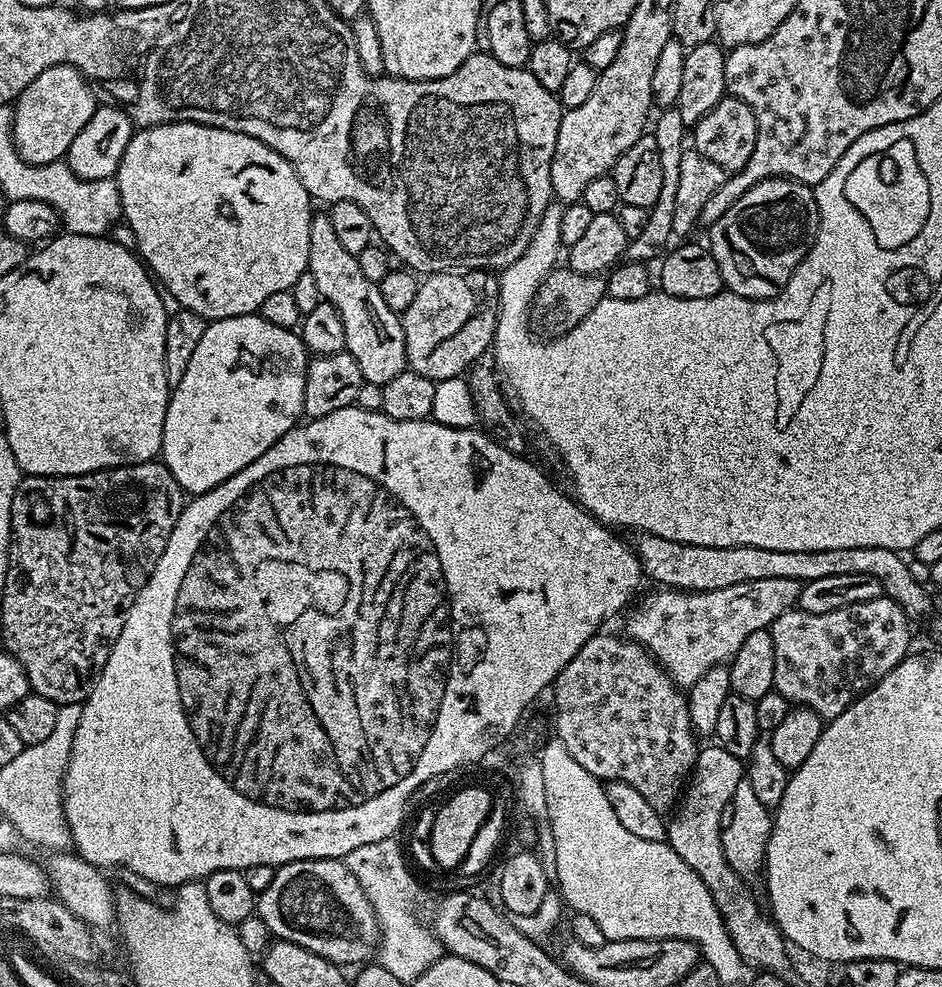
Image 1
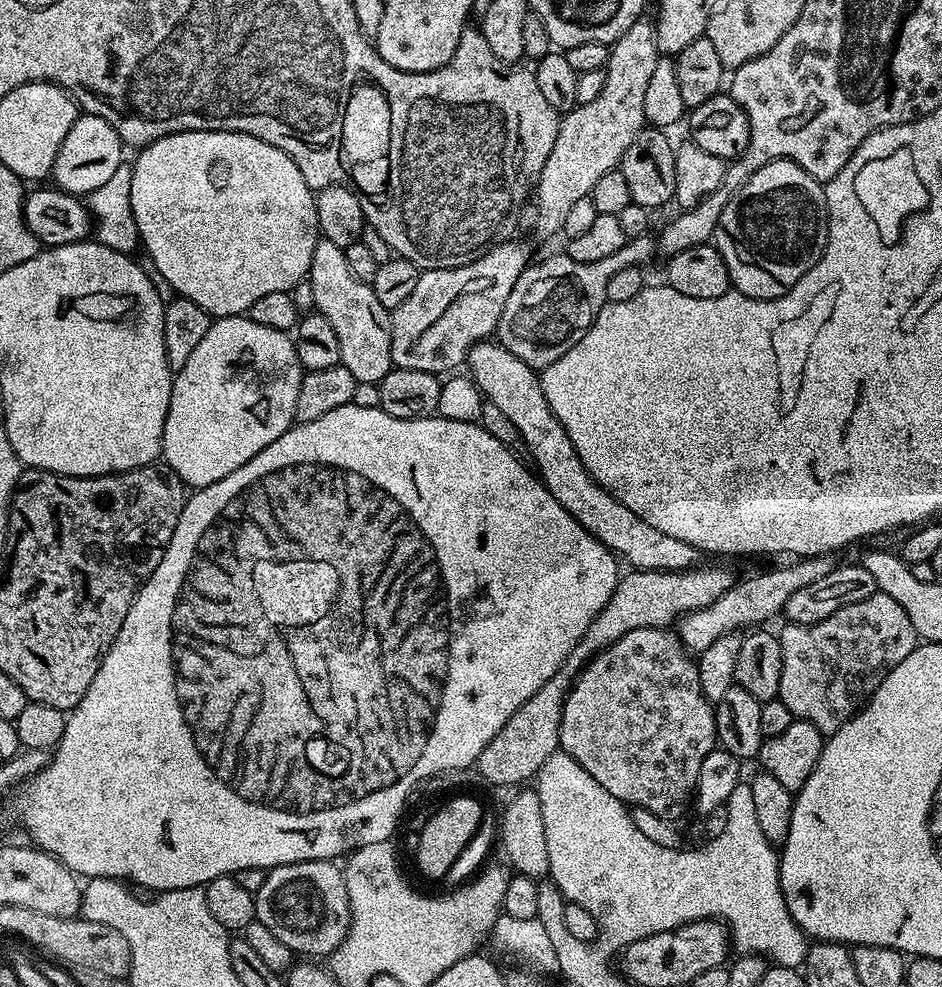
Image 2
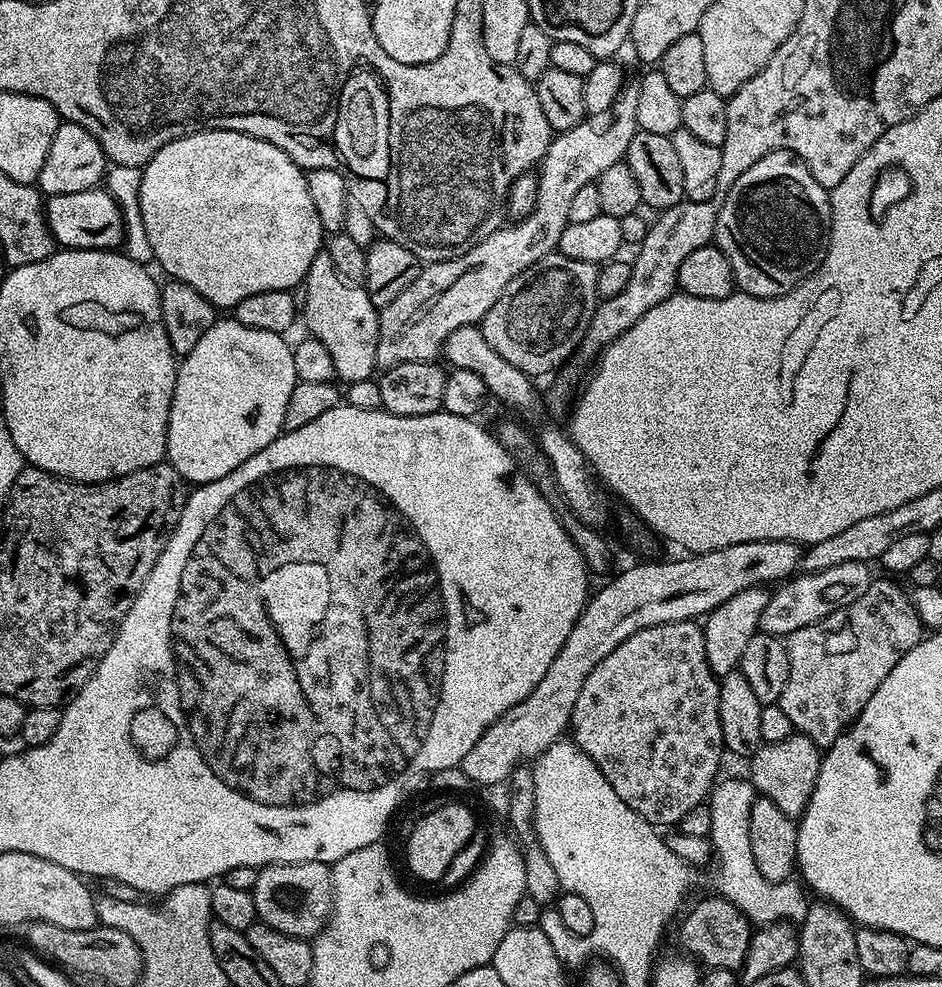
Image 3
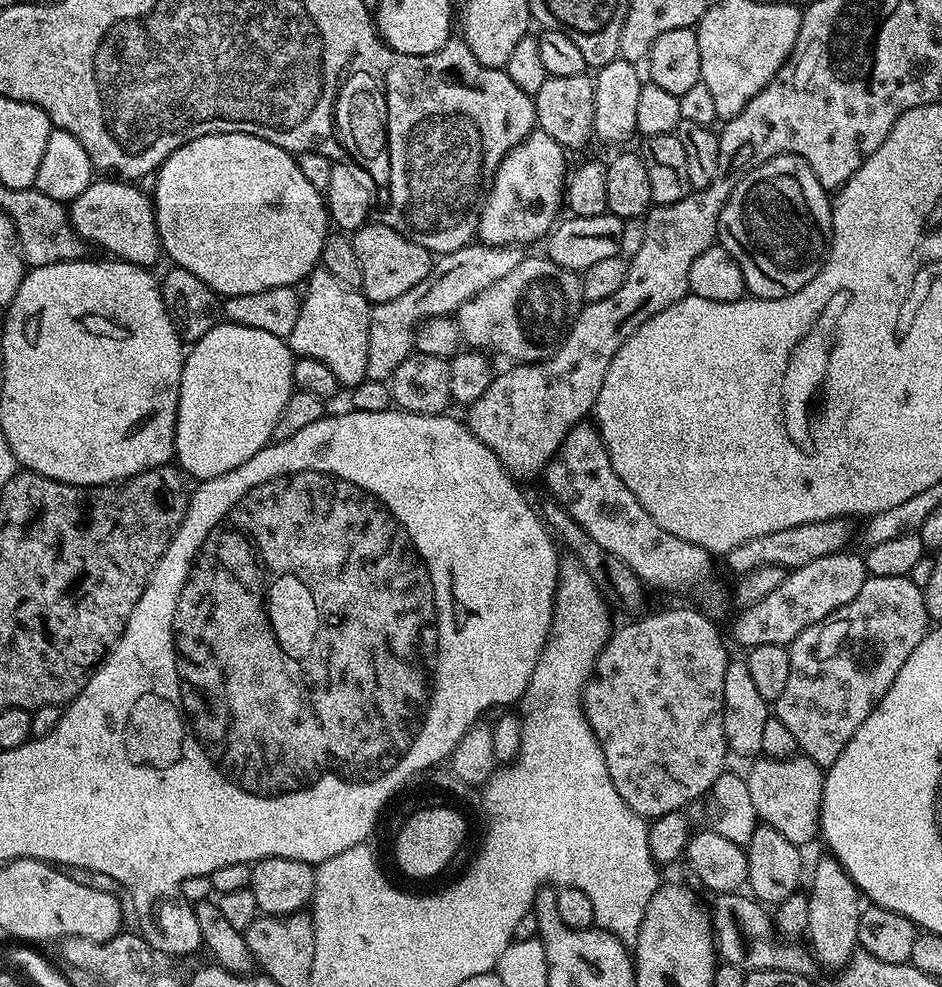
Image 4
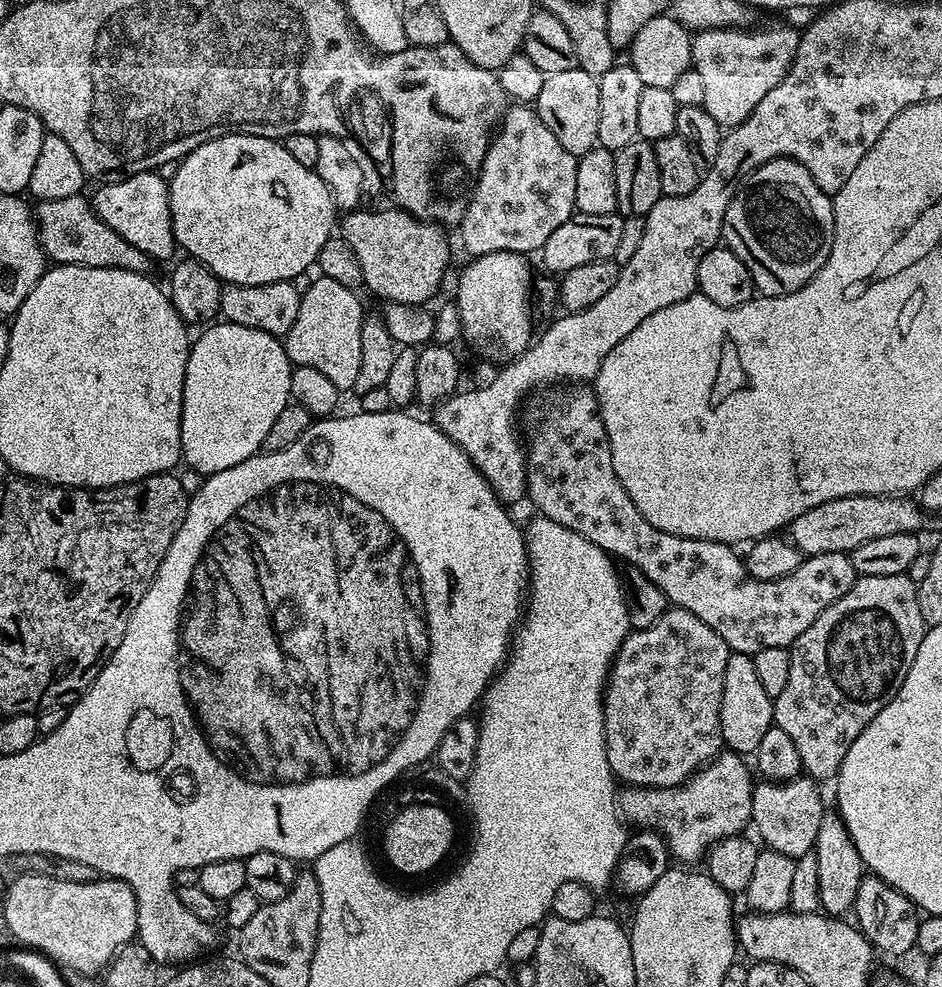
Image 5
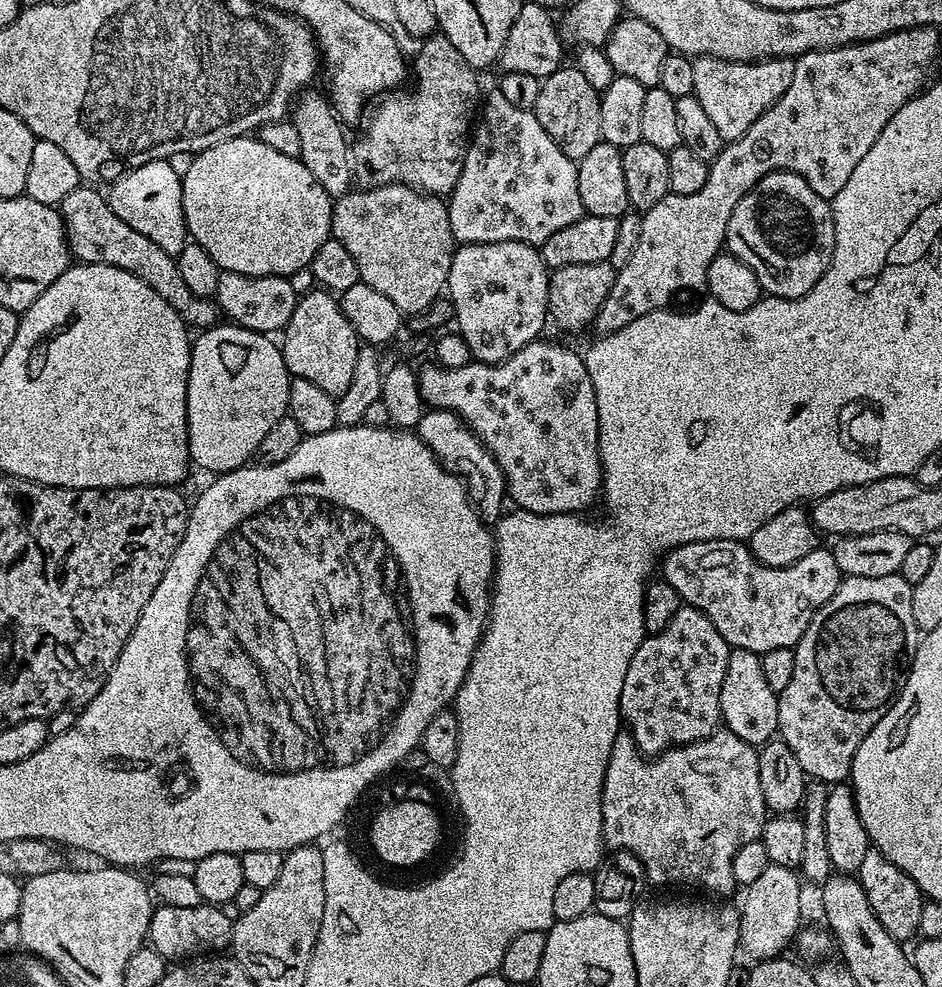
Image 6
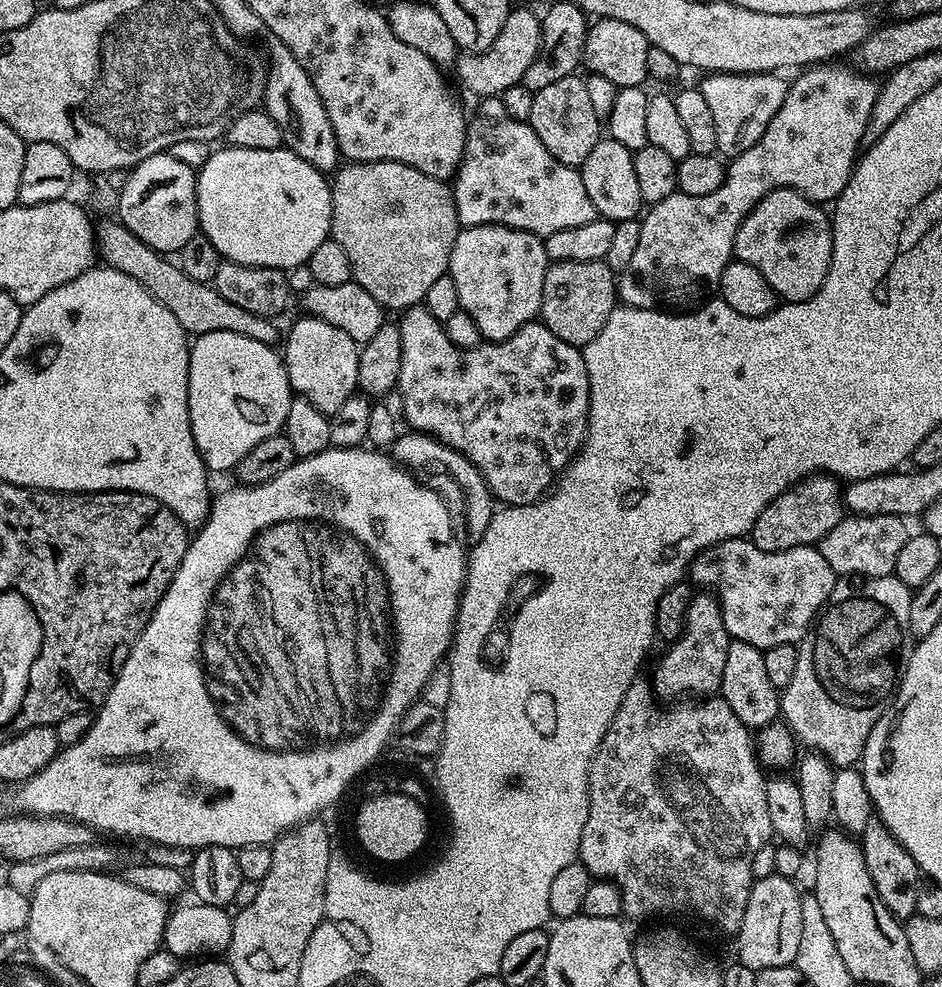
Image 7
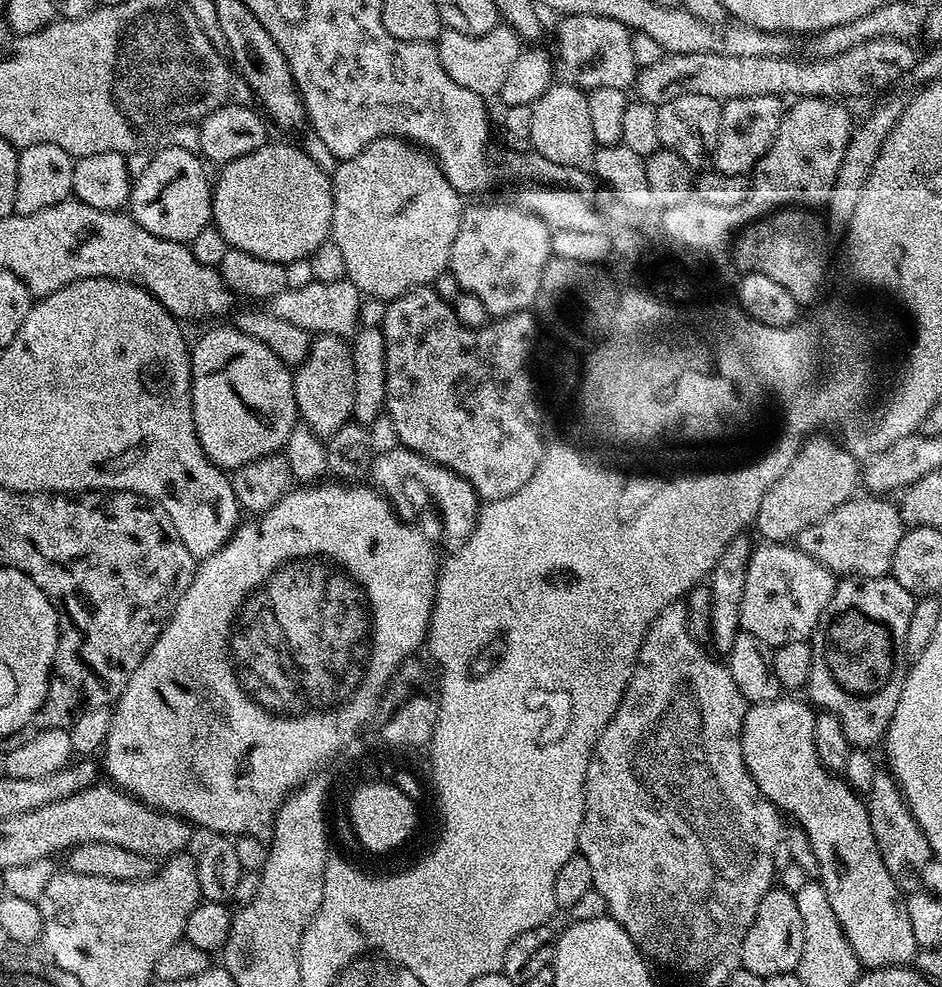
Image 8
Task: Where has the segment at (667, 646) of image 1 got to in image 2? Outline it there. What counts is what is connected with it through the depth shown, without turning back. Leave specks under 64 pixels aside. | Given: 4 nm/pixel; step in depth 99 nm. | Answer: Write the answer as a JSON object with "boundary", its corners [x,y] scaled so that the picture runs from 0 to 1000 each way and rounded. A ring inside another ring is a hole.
{"boundary":[[[882,562],[877,563],[855,563],[842,566],[841,571],[833,575],[820,575],[816,580],[807,580],[804,584],[794,584],[791,588],[782,587],[762,610],[754,610],[745,618],[730,620],[727,624],[721,625],[720,643],[726,651],[727,657],[736,663],[742,663],[754,655],[754,650],[762,650],[762,646],[769,644],[770,640],[786,640],[797,637],[799,634],[807,634],[810,628],[818,624],[827,625],[832,619],[832,614],[839,602],[846,598],[852,598],[855,594],[861,594],[868,590],[877,582],[881,582],[885,574]]]}

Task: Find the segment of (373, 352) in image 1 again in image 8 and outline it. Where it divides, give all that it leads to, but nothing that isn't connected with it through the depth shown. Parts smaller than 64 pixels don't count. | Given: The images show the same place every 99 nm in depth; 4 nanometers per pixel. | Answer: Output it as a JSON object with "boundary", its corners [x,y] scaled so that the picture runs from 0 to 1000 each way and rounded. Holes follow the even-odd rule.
{"boundary":[[[335,340],[327,362],[313,374],[310,394],[317,425],[326,434],[333,436],[333,440],[338,440],[345,448],[355,440],[359,440],[359,436],[363,436],[363,432],[374,426],[376,415],[376,363],[370,345],[360,340]]]}

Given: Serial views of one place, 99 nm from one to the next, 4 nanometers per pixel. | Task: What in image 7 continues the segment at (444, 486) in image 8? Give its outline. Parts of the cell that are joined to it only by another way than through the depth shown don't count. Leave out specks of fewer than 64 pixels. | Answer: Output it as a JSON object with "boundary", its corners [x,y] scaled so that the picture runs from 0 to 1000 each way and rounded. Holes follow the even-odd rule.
{"boundary":[[[433,436],[416,449],[414,461],[443,483],[468,482],[471,486],[481,486],[493,497],[493,527],[497,530],[498,543],[496,546],[504,549],[512,545],[512,541],[516,541],[516,533],[520,533],[520,525],[524,518],[524,504],[514,487],[514,481],[489,458],[473,452],[460,442],[453,442],[450,438]]]}

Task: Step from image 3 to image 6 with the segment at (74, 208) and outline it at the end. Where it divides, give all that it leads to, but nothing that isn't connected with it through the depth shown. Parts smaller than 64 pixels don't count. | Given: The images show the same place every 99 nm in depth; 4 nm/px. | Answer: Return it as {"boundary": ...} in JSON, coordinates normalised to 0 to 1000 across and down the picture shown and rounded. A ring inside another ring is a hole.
{"boundary":[[[160,162],[145,170],[138,170],[126,182],[114,191],[115,207],[134,225],[134,229],[142,229],[146,237],[155,237],[159,245],[172,249],[176,257],[188,259],[193,249],[201,246],[200,230],[195,224],[193,209],[193,188],[195,183],[192,175],[187,174],[186,165],[178,162]]]}

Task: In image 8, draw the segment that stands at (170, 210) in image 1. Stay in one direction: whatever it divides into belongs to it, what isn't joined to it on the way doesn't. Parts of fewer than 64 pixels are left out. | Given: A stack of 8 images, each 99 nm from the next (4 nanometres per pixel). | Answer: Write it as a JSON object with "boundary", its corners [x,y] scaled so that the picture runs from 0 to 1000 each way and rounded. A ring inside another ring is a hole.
{"boundary":[[[286,144],[280,149],[237,167],[232,171],[232,174],[234,183],[228,183],[225,197],[225,221],[228,231],[235,235],[245,250],[252,251],[253,253],[261,253],[274,261],[282,261],[299,268],[306,268],[310,263],[330,259],[333,253],[338,253],[340,246],[349,242],[352,234],[352,183],[350,178],[344,175],[330,162],[322,149],[316,148],[316,150],[313,150],[310,146],[292,146],[292,144]]]}

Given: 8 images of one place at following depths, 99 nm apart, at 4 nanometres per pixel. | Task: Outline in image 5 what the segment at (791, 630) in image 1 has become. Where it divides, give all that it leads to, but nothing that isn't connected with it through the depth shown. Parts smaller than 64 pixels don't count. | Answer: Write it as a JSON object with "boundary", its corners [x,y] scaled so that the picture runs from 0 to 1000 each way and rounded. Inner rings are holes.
{"boundary":[[[964,583],[913,584],[907,590],[907,594],[902,594],[902,598],[898,598],[898,602],[894,602],[894,606],[890,606],[890,610],[885,610],[885,614],[877,614],[877,618],[873,618],[873,622],[868,622],[864,634],[860,634],[860,638],[856,638],[856,642],[851,642],[851,646],[847,646],[845,651],[841,653],[839,658],[841,662],[839,687],[834,691],[830,703],[822,706],[820,728],[823,737],[834,740],[834,745],[847,759],[847,768],[851,768],[852,781],[861,786],[863,790],[867,792],[886,791],[887,786],[892,783],[894,768],[898,768],[898,760],[902,760],[902,752],[907,752],[907,748],[911,748],[911,744],[915,744],[915,740],[919,740],[919,736],[924,736],[924,732],[928,732],[930,724],[953,703],[958,691],[962,691],[962,683],[970,671],[970,663],[975,663],[975,655],[979,655],[982,639],[983,633],[979,626],[979,618],[975,618],[972,591]]]}

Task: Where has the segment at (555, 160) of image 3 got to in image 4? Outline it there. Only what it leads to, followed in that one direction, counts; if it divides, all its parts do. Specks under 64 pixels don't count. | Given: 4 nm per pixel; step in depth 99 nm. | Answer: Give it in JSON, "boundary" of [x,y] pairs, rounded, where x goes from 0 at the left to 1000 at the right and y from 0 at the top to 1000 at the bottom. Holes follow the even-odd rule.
{"boundary":[[[502,245],[494,251],[470,256],[444,290],[435,290],[431,298],[414,302],[414,306],[395,308],[393,347],[389,347],[389,379],[392,385],[413,386],[429,364],[439,356],[442,333],[459,320],[480,320],[492,307],[514,296],[531,282],[536,282],[554,262],[551,250],[534,251]]]}

